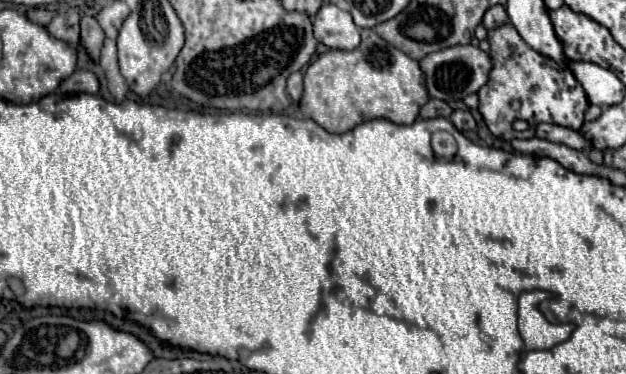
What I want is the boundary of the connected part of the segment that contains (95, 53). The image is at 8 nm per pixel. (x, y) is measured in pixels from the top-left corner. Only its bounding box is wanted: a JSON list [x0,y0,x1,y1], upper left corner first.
[82,16,104,60]

